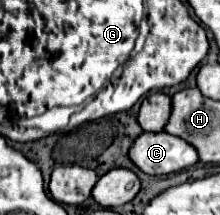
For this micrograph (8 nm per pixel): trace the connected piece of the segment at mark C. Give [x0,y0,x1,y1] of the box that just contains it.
[128,133,198,175]

